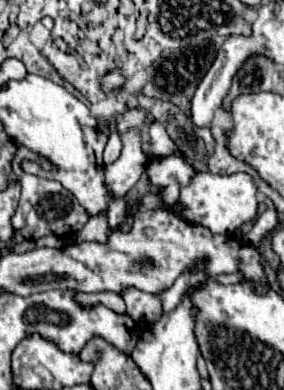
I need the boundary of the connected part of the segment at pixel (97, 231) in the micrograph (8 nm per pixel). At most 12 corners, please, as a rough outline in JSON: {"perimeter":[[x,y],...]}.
{"perimeter":[[98,213],[76,233],[76,243],[106,241],[106,213]]}

